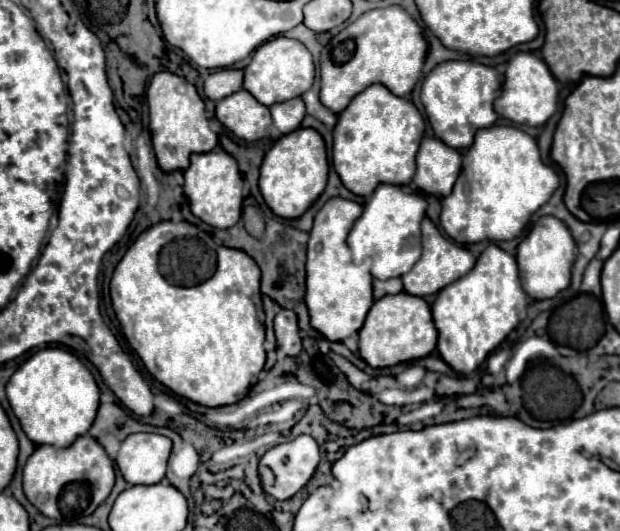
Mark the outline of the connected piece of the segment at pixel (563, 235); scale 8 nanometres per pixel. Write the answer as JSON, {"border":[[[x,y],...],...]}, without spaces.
{"border":[[[542,216],[530,234],[518,244],[516,262],[520,268],[520,282],[524,292],[534,300],[548,300],[560,294],[570,286],[570,270],[574,264],[576,244],[572,240],[572,234],[568,226],[554,218],[554,216]]]}

